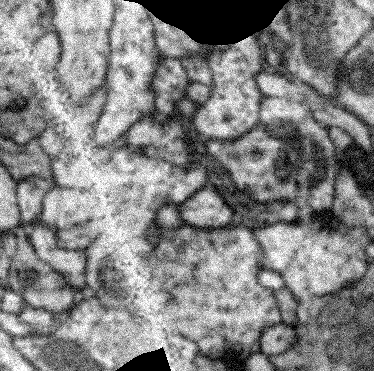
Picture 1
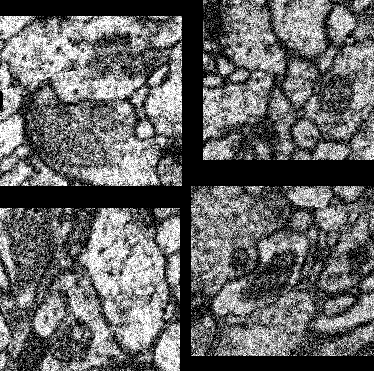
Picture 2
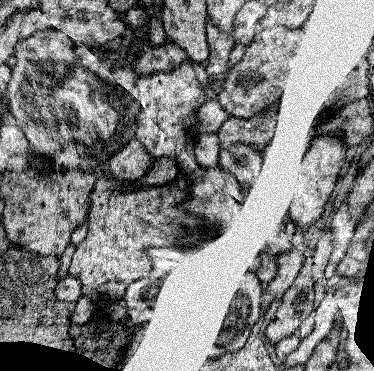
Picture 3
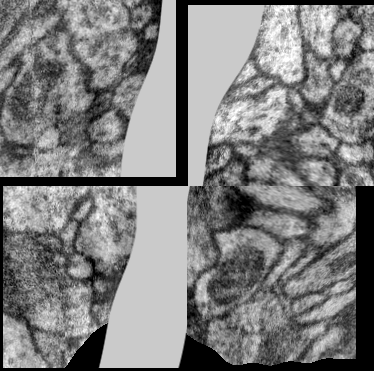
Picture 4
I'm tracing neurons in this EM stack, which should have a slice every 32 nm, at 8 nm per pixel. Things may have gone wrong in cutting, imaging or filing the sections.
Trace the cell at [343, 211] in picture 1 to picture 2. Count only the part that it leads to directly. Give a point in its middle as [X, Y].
[8, 25]

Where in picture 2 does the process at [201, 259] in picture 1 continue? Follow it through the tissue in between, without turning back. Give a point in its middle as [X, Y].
[219, 243]

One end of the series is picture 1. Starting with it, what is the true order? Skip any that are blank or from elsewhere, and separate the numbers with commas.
1, 3, 4, 2

